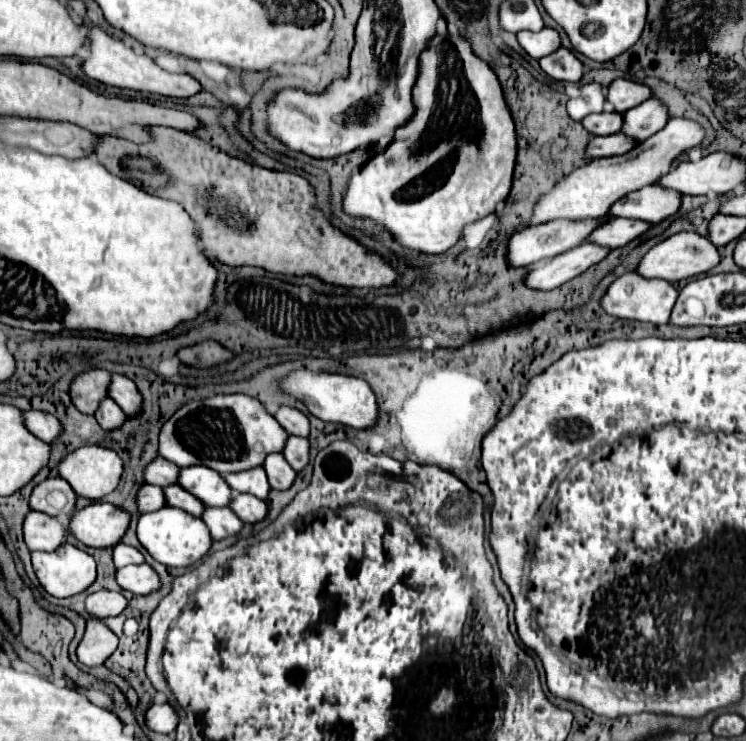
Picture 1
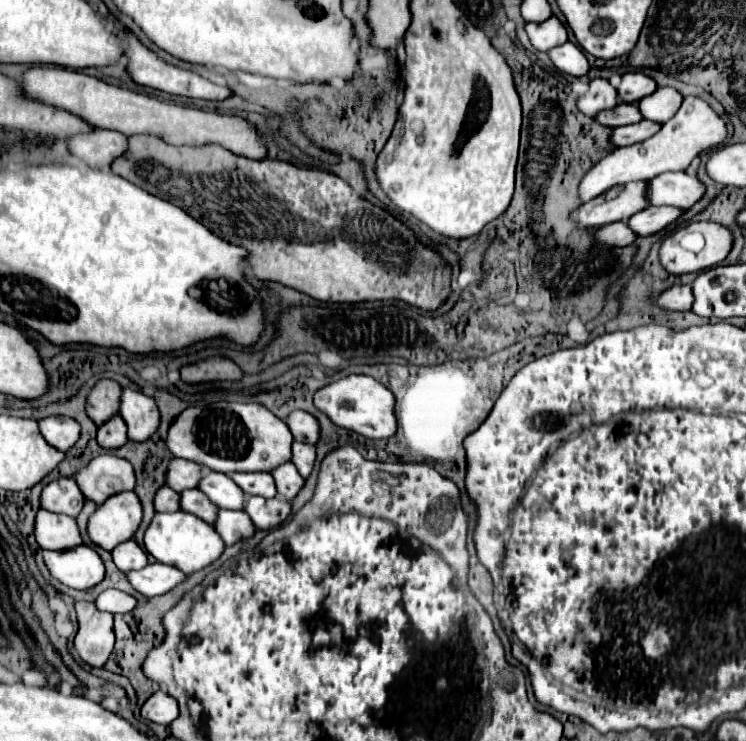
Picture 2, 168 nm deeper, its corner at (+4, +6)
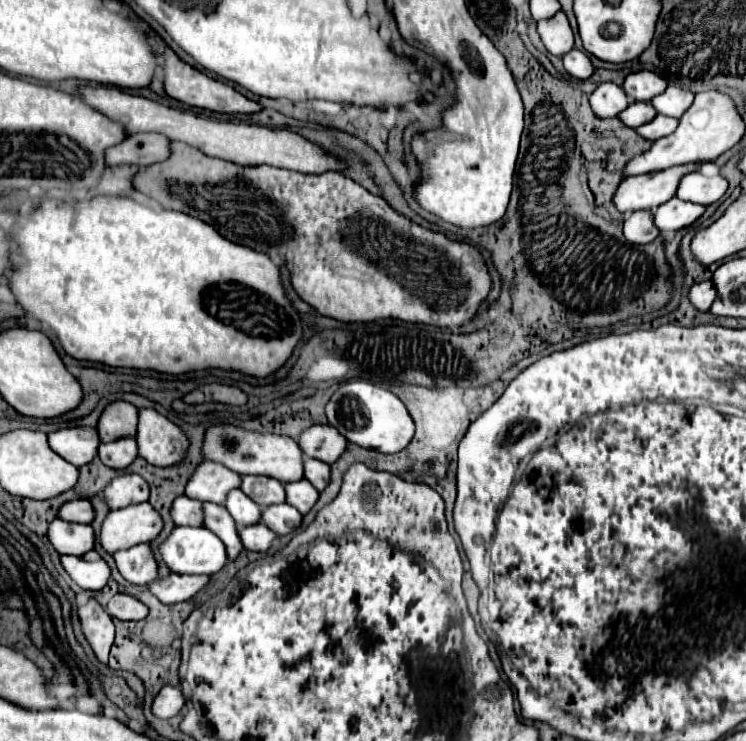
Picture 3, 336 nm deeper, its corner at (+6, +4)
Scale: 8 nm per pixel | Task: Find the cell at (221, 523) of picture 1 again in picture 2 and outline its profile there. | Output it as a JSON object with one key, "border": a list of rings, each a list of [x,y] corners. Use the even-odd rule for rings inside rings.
{"border":[[[220,508],[216,512],[216,522],[212,526],[216,528],[216,532],[220,534],[220,538],[224,540],[226,546],[230,546],[242,538],[250,538],[256,532],[254,524],[248,520],[248,514],[244,510]]]}

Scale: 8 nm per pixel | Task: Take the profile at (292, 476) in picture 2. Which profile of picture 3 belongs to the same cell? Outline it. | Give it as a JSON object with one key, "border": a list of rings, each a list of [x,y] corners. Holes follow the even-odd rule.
{"border":[[[304,478],[300,482],[284,484],[286,488],[286,502],[300,510],[300,514],[308,514],[312,506],[318,502],[318,490]]]}

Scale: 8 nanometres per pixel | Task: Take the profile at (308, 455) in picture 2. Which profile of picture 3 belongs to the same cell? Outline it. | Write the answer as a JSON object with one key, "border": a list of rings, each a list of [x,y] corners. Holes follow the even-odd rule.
{"border":[[[306,458],[304,460],[304,476],[306,476],[306,480],[312,482],[314,488],[318,488],[322,492],[330,482],[330,466],[326,466],[324,462]]]}

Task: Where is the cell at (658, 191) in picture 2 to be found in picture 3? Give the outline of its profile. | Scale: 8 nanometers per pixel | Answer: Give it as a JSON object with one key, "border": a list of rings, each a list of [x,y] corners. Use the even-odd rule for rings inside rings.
{"border":[[[692,172],[682,178],[676,196],[686,202],[708,206],[708,204],[720,200],[726,190],[728,190],[728,180],[724,176],[720,176],[720,174],[704,176],[700,172]]]}

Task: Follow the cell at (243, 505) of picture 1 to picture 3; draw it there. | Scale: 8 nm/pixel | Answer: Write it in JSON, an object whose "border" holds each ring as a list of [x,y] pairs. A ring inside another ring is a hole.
{"border":[[[278,504],[278,506],[270,506],[262,512],[262,524],[266,524],[278,536],[284,536],[284,534],[290,534],[296,528],[300,528],[302,514],[290,504]]]}

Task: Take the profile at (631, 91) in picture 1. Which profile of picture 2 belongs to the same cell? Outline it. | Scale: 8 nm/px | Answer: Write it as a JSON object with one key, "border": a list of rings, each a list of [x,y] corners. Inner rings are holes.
{"border":[[[626,72],[618,86],[620,102],[638,102],[640,98],[652,94],[656,90],[656,82],[642,72]]]}

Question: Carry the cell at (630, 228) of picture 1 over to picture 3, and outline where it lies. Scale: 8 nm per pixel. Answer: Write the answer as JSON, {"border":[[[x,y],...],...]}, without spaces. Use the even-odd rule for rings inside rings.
{"border":[[[674,196],[672,200],[654,210],[654,224],[660,232],[676,232],[680,228],[688,228],[690,224],[694,224],[704,214],[704,210],[706,206],[702,204],[684,202]]]}

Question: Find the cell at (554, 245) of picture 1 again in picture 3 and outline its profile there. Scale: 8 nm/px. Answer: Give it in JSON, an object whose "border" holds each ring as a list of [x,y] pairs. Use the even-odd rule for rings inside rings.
{"border":[[[692,162],[684,166],[670,166],[662,172],[650,172],[640,176],[628,176],[620,188],[616,190],[614,204],[620,212],[634,212],[634,210],[654,210],[660,204],[674,198],[680,180],[696,172],[702,162]]]}

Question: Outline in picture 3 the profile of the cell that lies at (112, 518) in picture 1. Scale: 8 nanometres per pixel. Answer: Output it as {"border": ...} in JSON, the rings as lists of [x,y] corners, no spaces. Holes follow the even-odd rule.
{"border":[[[148,504],[112,510],[102,526],[102,546],[114,554],[142,542],[152,542],[164,528],[162,516]]]}

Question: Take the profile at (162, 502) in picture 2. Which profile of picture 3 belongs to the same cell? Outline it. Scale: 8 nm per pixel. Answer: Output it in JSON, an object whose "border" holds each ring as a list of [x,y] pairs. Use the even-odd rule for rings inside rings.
{"border":[[[178,496],[172,506],[172,518],[178,526],[204,526],[202,502],[188,496]]]}

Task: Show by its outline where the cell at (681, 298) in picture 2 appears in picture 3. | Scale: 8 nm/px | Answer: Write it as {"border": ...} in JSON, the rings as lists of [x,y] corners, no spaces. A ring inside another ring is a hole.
{"border":[[[706,280],[706,282],[700,282],[700,284],[694,284],[690,288],[690,302],[702,310],[702,312],[708,312],[712,302],[716,298],[716,288],[714,288],[714,282],[712,280]]]}

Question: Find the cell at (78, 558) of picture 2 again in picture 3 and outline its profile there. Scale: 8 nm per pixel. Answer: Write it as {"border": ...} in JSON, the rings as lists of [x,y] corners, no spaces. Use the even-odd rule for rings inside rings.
{"border":[[[90,550],[84,556],[62,556],[62,566],[84,590],[102,590],[110,578],[110,566],[96,550]]]}

